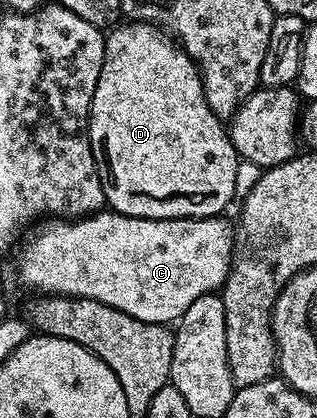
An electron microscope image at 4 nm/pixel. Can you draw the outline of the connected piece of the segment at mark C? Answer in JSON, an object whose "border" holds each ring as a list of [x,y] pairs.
{"border":[[[106,208],[88,218],[45,220],[32,231],[34,234],[17,254],[17,278],[33,290],[29,292],[41,296],[99,300],[99,304],[127,312],[135,320],[173,324],[199,296],[220,291],[225,284],[235,257],[235,230],[223,219],[132,218]]]}

